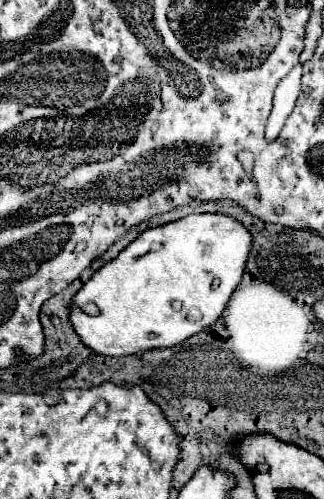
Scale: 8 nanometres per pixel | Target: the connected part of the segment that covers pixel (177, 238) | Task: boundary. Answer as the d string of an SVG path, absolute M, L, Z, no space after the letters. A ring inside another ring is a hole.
M189 214L175 222L147 228L117 258L101 266L73 296L69 322L81 342L101 356L141 354L151 348L165 348L183 342L217 322L223 314L231 292L245 274L251 252L251 232L227 214ZM95 304L97 314L87 314L85 306Z

